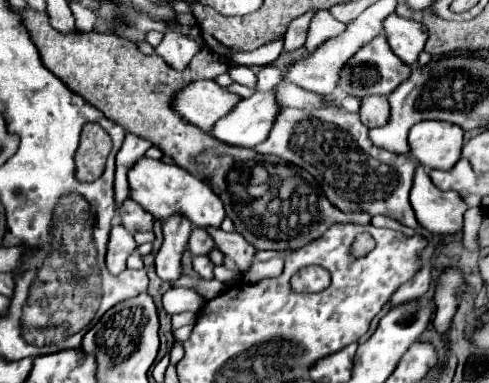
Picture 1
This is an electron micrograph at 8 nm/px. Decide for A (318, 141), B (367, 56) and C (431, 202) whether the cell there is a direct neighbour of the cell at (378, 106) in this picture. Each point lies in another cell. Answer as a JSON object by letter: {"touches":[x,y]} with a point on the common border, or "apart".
{"A":{"touches":[361,121]},"B":{"touches":[375,94]},"C":"apart"}

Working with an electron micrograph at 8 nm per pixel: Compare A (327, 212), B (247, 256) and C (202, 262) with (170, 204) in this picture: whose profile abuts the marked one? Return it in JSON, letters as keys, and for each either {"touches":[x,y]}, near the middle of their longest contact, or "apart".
{"A":{"touches":[203,182]},"B":{"touches":[212,226]},"C":"apart"}

